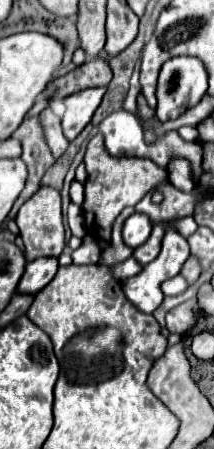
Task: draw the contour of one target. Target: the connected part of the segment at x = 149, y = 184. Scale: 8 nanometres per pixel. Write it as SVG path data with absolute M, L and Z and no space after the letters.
M95 134L87 144L87 182L85 182L85 200L81 204L85 228L93 236L111 238L111 226L125 206L135 206L149 190L157 188L167 180L167 172L157 164L149 164L147 158L135 156L111 156L103 144L103 136Z

